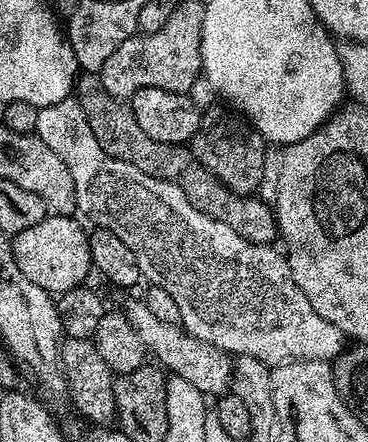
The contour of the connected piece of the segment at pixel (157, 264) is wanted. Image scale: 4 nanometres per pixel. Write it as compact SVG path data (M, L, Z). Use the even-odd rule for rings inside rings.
M76 96L40 106L35 136L47 143L47 147L51 147L51 151L55 151L63 163L67 163L67 171L71 171L75 189L93 189L93 193L97 193L97 189L109 189L109 193L105 193L105 209L117 209L117 205L125 205L125 197L121 197L121 193L129 193L129 197L137 197L137 193L153 197L153 193L157 193L157 205L153 205L153 209L157 209L157 217L165 217L165 209L173 209L173 217L177 217L177 221L169 225L169 233L165 233L165 237L125 237L125 241L129 241L127 247L137 249L135 257L141 257L140 265L145 265L142 278L149 285L163 287L163 291L175 299L181 325L192 337L211 343L225 354L254 357L270 367L292 360L332 362L346 348L345 333L339 331L335 323L327 323L327 319L323 319L323 315L311 307L307 295L299 291L291 275L288 260L280 252L277 254L276 248L256 245L243 239L243 235L231 231L225 221L211 219L195 208L183 191L171 183L157 185L157 179L149 181L151 175L141 177L143 171L133 173L133 169L121 169L121 165L117 165L119 159L101 161L101 157L97 157L99 143L95 135L91 135L91 127L87 127L87 115L83 115Z

